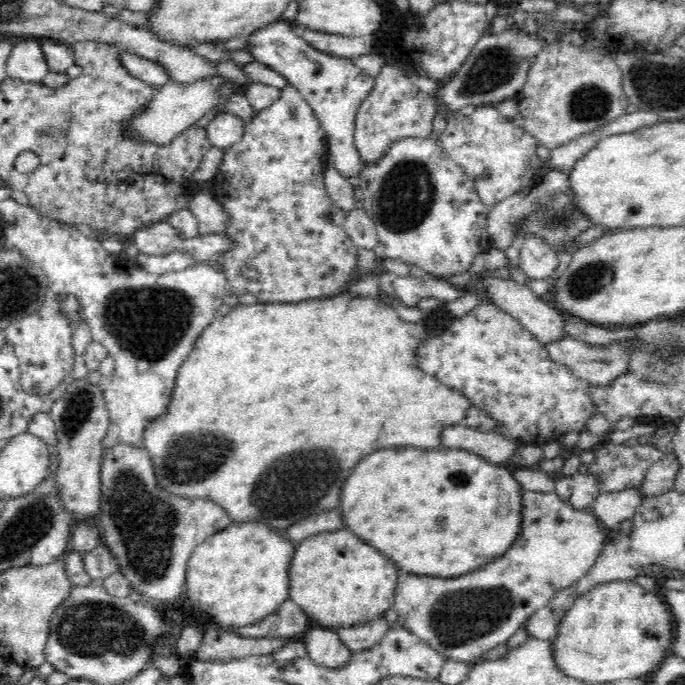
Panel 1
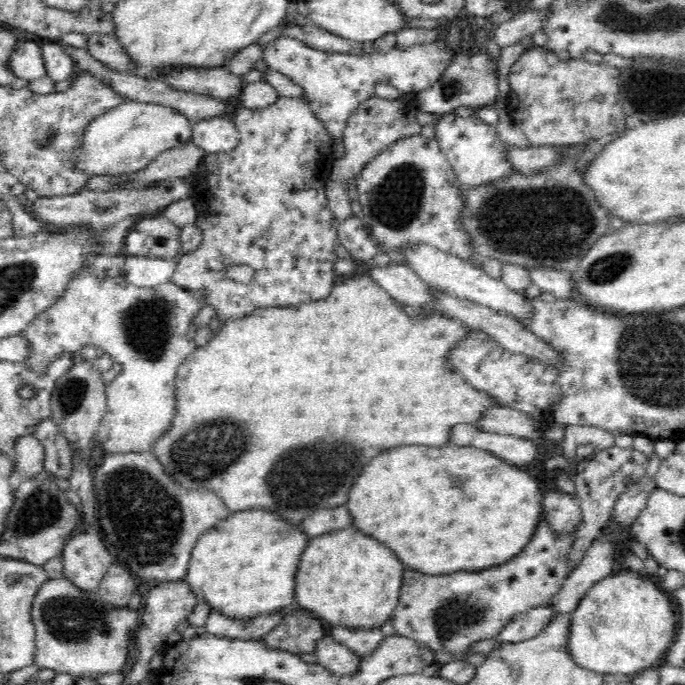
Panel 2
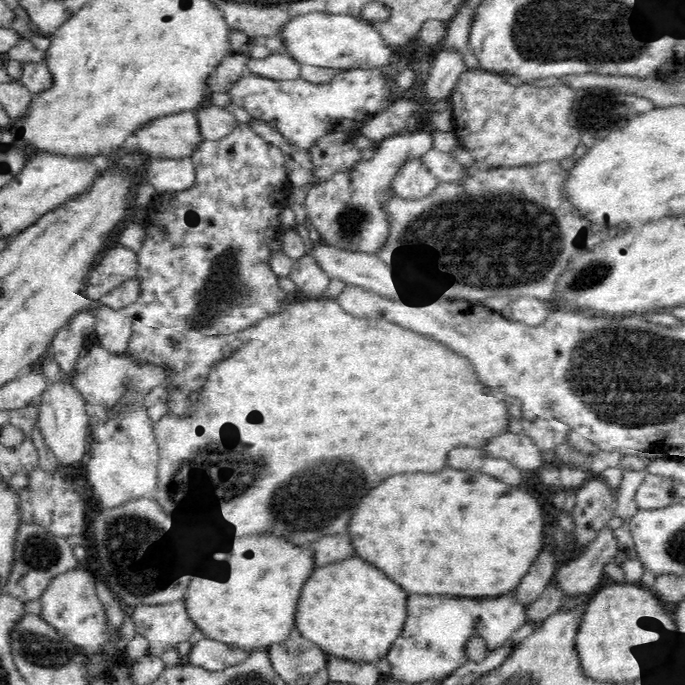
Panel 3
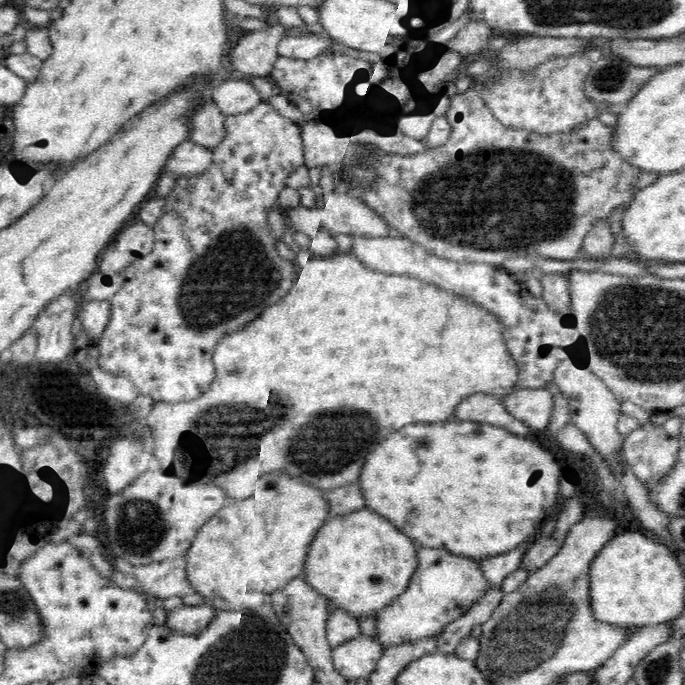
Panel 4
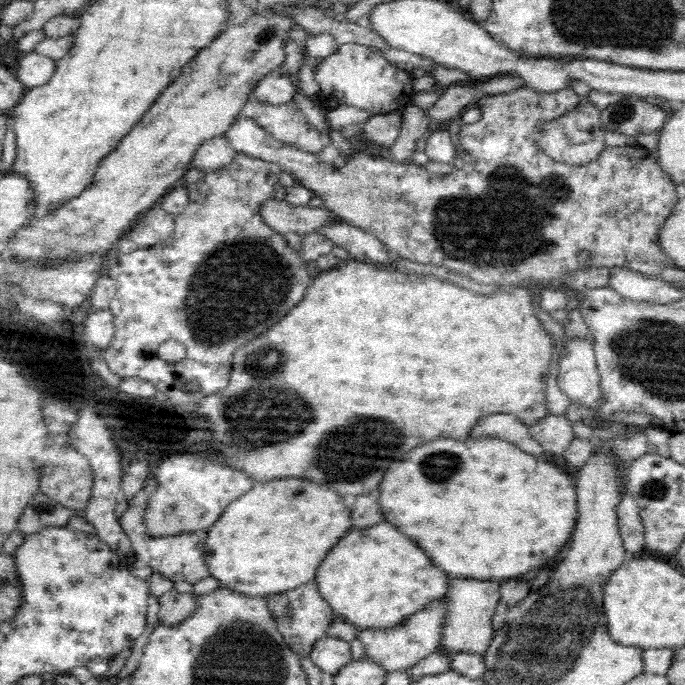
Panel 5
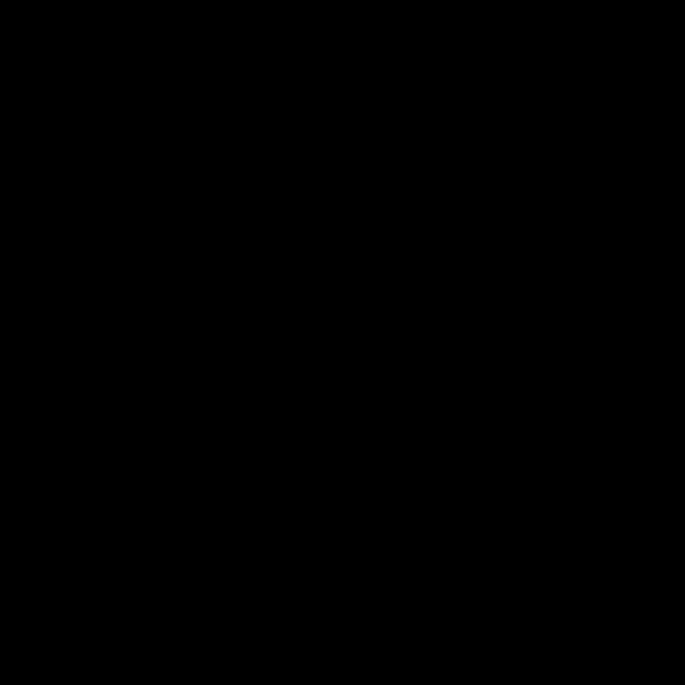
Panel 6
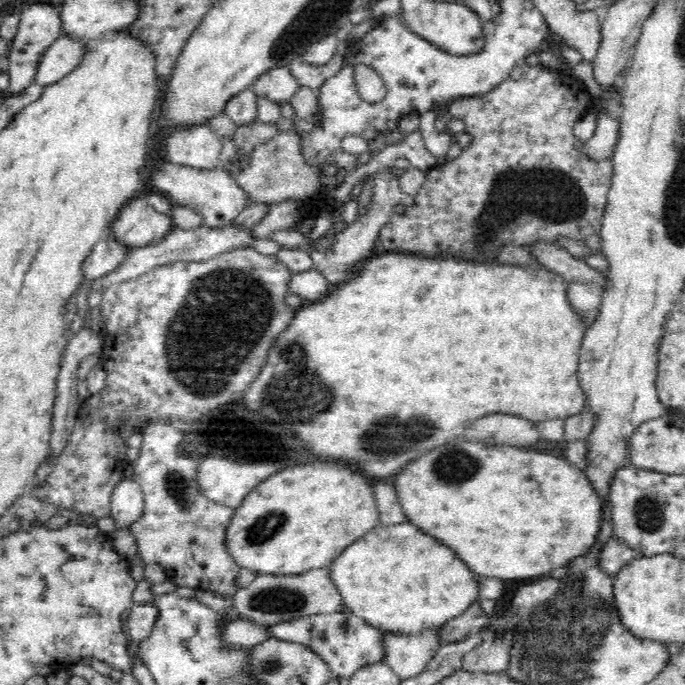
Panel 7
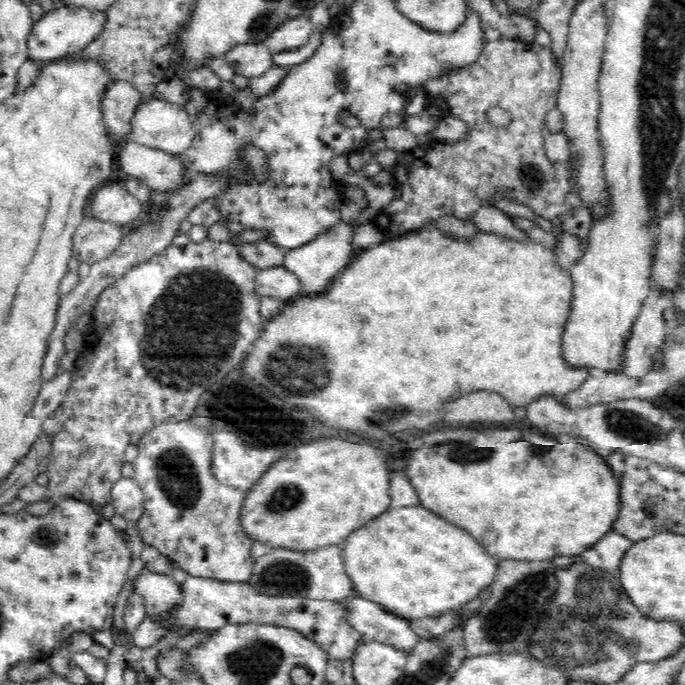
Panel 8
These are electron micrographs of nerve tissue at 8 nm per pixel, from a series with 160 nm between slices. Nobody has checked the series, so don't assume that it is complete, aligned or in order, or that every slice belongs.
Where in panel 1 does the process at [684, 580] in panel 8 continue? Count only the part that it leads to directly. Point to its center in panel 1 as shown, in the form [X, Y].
[617, 631]

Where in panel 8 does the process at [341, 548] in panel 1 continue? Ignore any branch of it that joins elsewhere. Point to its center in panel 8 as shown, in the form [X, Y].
[417, 566]

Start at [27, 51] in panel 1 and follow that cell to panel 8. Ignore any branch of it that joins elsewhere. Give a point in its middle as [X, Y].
[65, 30]

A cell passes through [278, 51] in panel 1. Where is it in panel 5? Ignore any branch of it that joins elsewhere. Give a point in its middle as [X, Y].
[359, 76]

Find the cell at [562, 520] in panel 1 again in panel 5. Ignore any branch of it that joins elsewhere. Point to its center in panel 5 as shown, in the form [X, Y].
[397, 649]

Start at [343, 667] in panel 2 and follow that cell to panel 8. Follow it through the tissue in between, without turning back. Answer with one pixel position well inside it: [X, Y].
[377, 665]

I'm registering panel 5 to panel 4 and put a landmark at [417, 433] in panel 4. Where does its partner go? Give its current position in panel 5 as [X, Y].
[427, 452]

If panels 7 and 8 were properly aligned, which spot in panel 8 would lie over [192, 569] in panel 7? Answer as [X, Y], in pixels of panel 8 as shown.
[194, 553]

